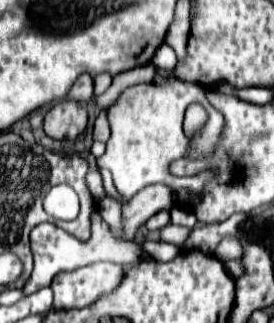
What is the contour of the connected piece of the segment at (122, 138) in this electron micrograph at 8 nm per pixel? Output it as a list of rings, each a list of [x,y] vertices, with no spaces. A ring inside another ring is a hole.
[[[178,79],[166,83],[166,87],[142,83],[126,89],[108,109],[108,121],[112,135],[106,143],[106,153],[98,159],[98,167],[112,173],[114,187],[126,199],[132,199],[140,189],[148,185],[160,183],[160,179],[166,179],[166,175],[170,177],[168,165],[176,159],[186,157],[198,161],[212,157],[224,131],[224,115],[208,103],[204,89],[200,85],[184,83]],[[190,103],[200,103],[208,113],[206,125],[194,137],[188,137],[182,131],[184,111]]]

